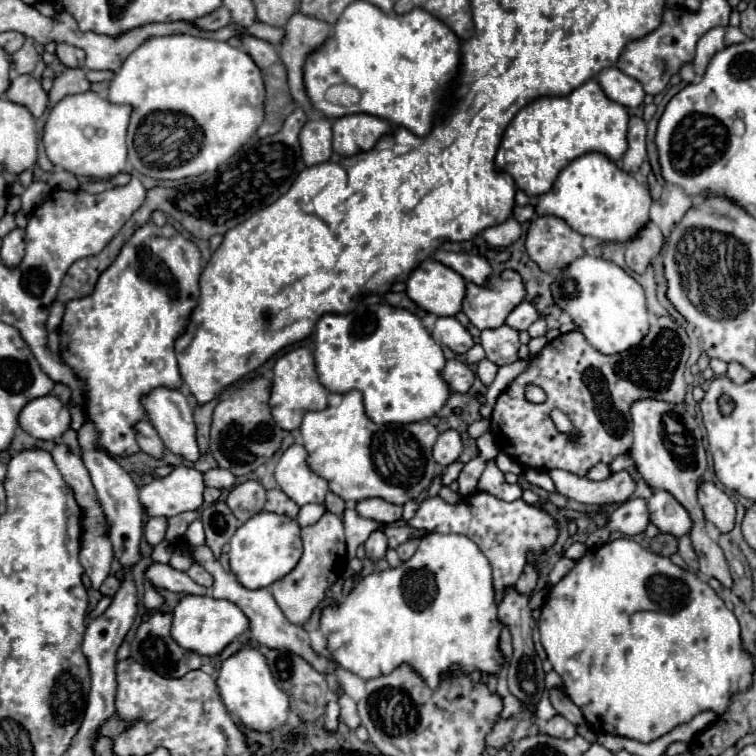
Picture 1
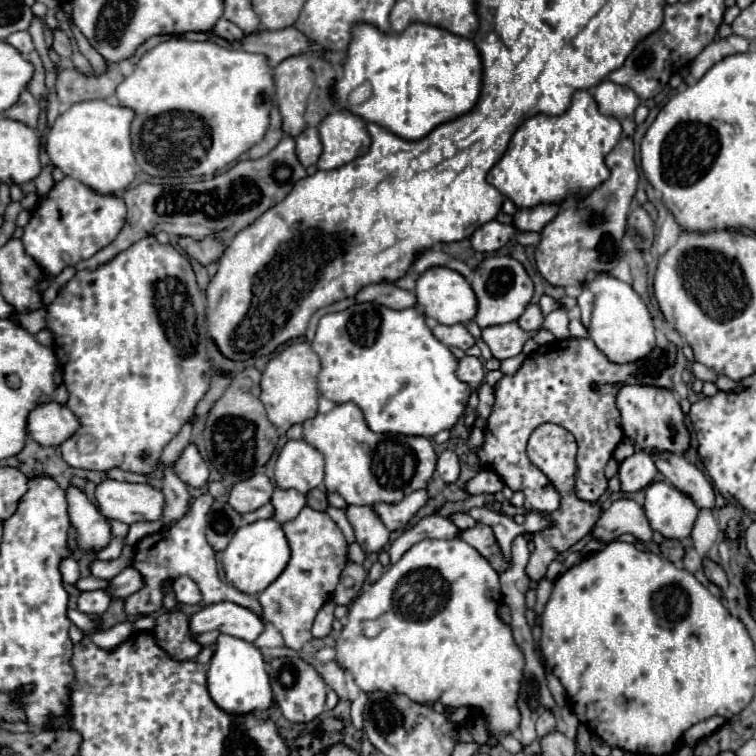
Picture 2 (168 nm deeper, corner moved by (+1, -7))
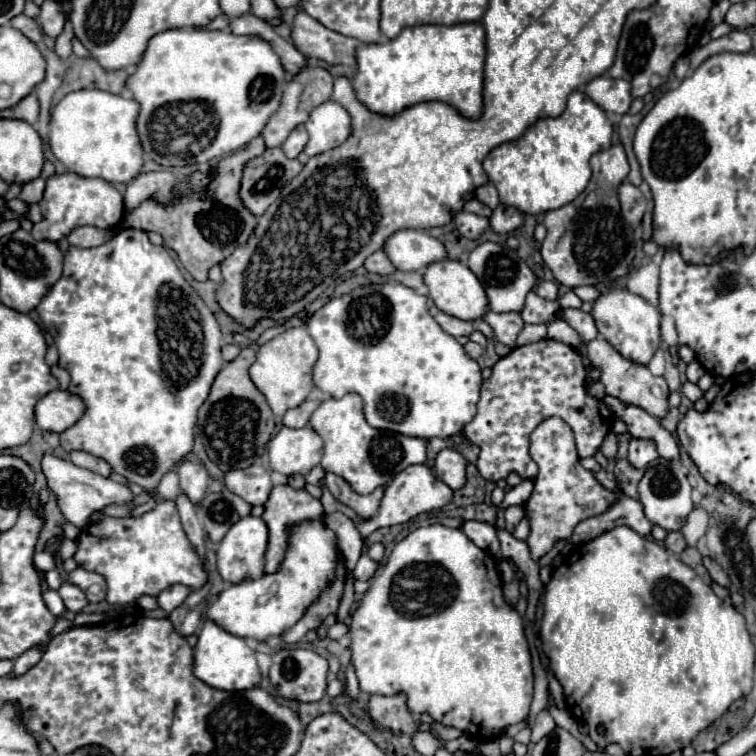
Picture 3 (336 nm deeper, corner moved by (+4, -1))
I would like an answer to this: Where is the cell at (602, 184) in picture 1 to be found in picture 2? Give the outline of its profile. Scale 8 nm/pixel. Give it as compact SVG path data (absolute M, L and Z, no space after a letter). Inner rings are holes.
M548 203L548 205L536 205L530 209L518 209L514 215L514 225L520 231L542 231L544 225L548 225L560 211L558 203Z

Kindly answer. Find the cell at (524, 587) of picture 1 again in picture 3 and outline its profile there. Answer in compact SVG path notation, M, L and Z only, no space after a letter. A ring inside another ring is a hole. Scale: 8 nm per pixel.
M559 417L545 419L531 433L531 457L539 465L539 475L533 481L531 497L525 501L525 515L531 525L527 545L531 549L531 557L539 561L539 557L549 553L557 541L569 539L579 521L601 515L611 505L615 505L617 493L605 489L597 481L595 473L581 465L573 441L573 431Z

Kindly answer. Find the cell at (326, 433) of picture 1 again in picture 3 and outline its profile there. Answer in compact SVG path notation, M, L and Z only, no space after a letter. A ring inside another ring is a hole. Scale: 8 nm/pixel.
M347 393L341 399L323 401L311 415L309 425L319 431L325 441L321 467L335 475L341 475L353 491L367 495L375 487L391 481L399 471L409 465L425 463L427 441L417 437L405 437L391 431L371 427L363 415L363 399L357 393Z

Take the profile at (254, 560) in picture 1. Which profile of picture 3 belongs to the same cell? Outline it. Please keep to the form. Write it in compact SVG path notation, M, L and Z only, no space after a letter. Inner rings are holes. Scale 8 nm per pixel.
M261 517L239 519L223 537L217 549L217 571L223 581L239 583L265 573L263 551L267 547L267 525Z

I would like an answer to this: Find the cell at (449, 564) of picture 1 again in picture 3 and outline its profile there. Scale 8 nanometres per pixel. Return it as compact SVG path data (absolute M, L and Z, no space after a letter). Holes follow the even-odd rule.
M429 525L419 527L411 531L407 537L403 537L387 557L385 565L377 571L377 575L371 579L371 587L363 597L363 603L357 607L357 611L351 615L351 661L357 671L359 687L363 693L379 693L379 695L395 695L405 693L407 695L407 707L413 715L427 713L435 723L455 727L463 731L467 737L479 737L483 741L489 741L489 737L499 737L509 725L521 723L529 715L529 705L533 699L533 665L529 655L529 645L523 631L523 617L519 611L509 605L501 591L501 581L495 567L495 561L491 555L487 555L483 549L479 549L461 529L445 527L445 525Z

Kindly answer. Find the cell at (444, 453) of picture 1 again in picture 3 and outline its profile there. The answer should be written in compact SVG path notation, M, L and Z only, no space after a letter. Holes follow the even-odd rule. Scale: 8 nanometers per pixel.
M445 447L437 453L435 475L451 489L461 489L465 485L465 469L467 469L467 459L459 451Z

